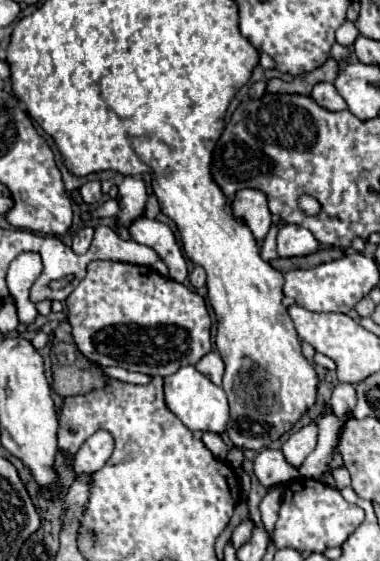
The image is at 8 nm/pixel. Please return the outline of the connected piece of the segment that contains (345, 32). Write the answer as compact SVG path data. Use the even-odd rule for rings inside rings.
M344 22L336 32L336 42L342 46L350 46L356 40L356 26L352 22Z

